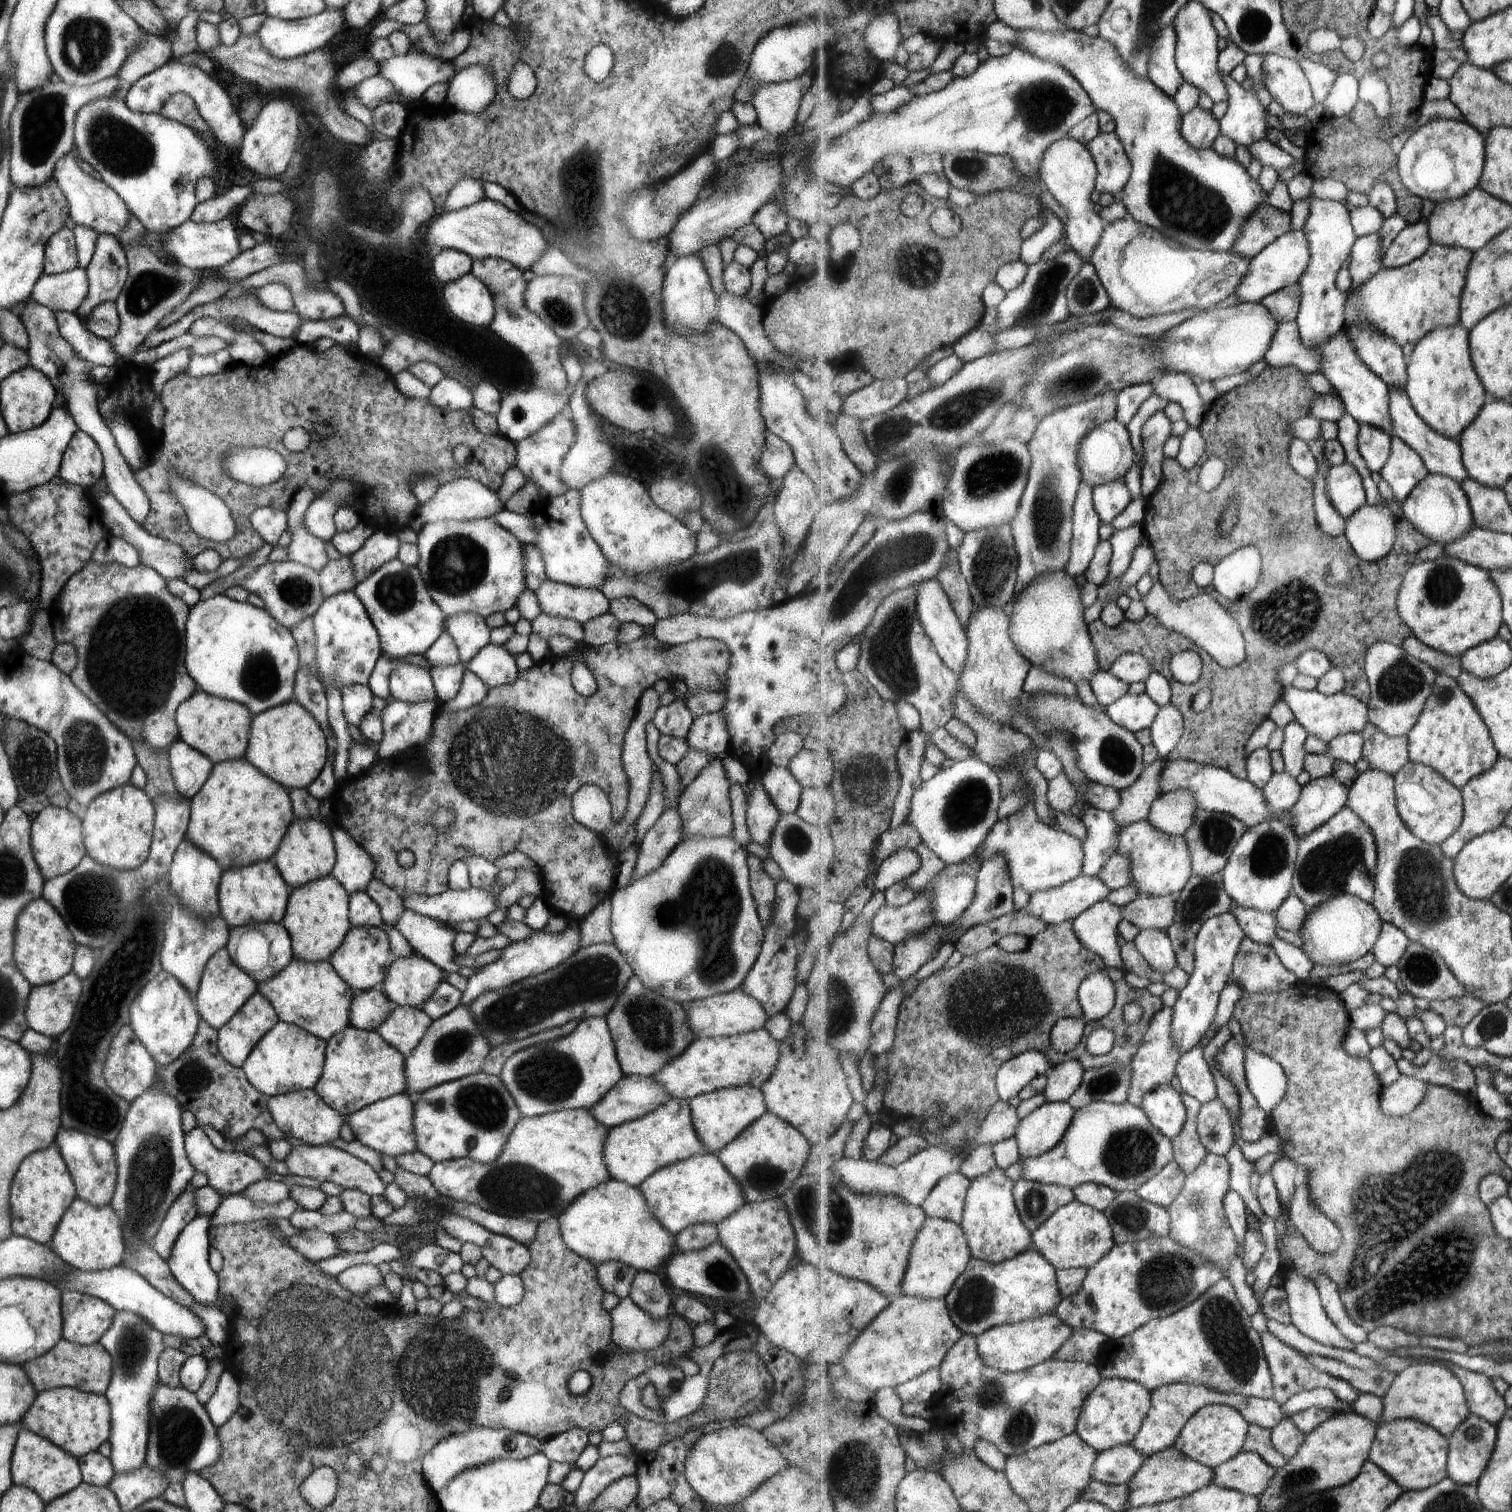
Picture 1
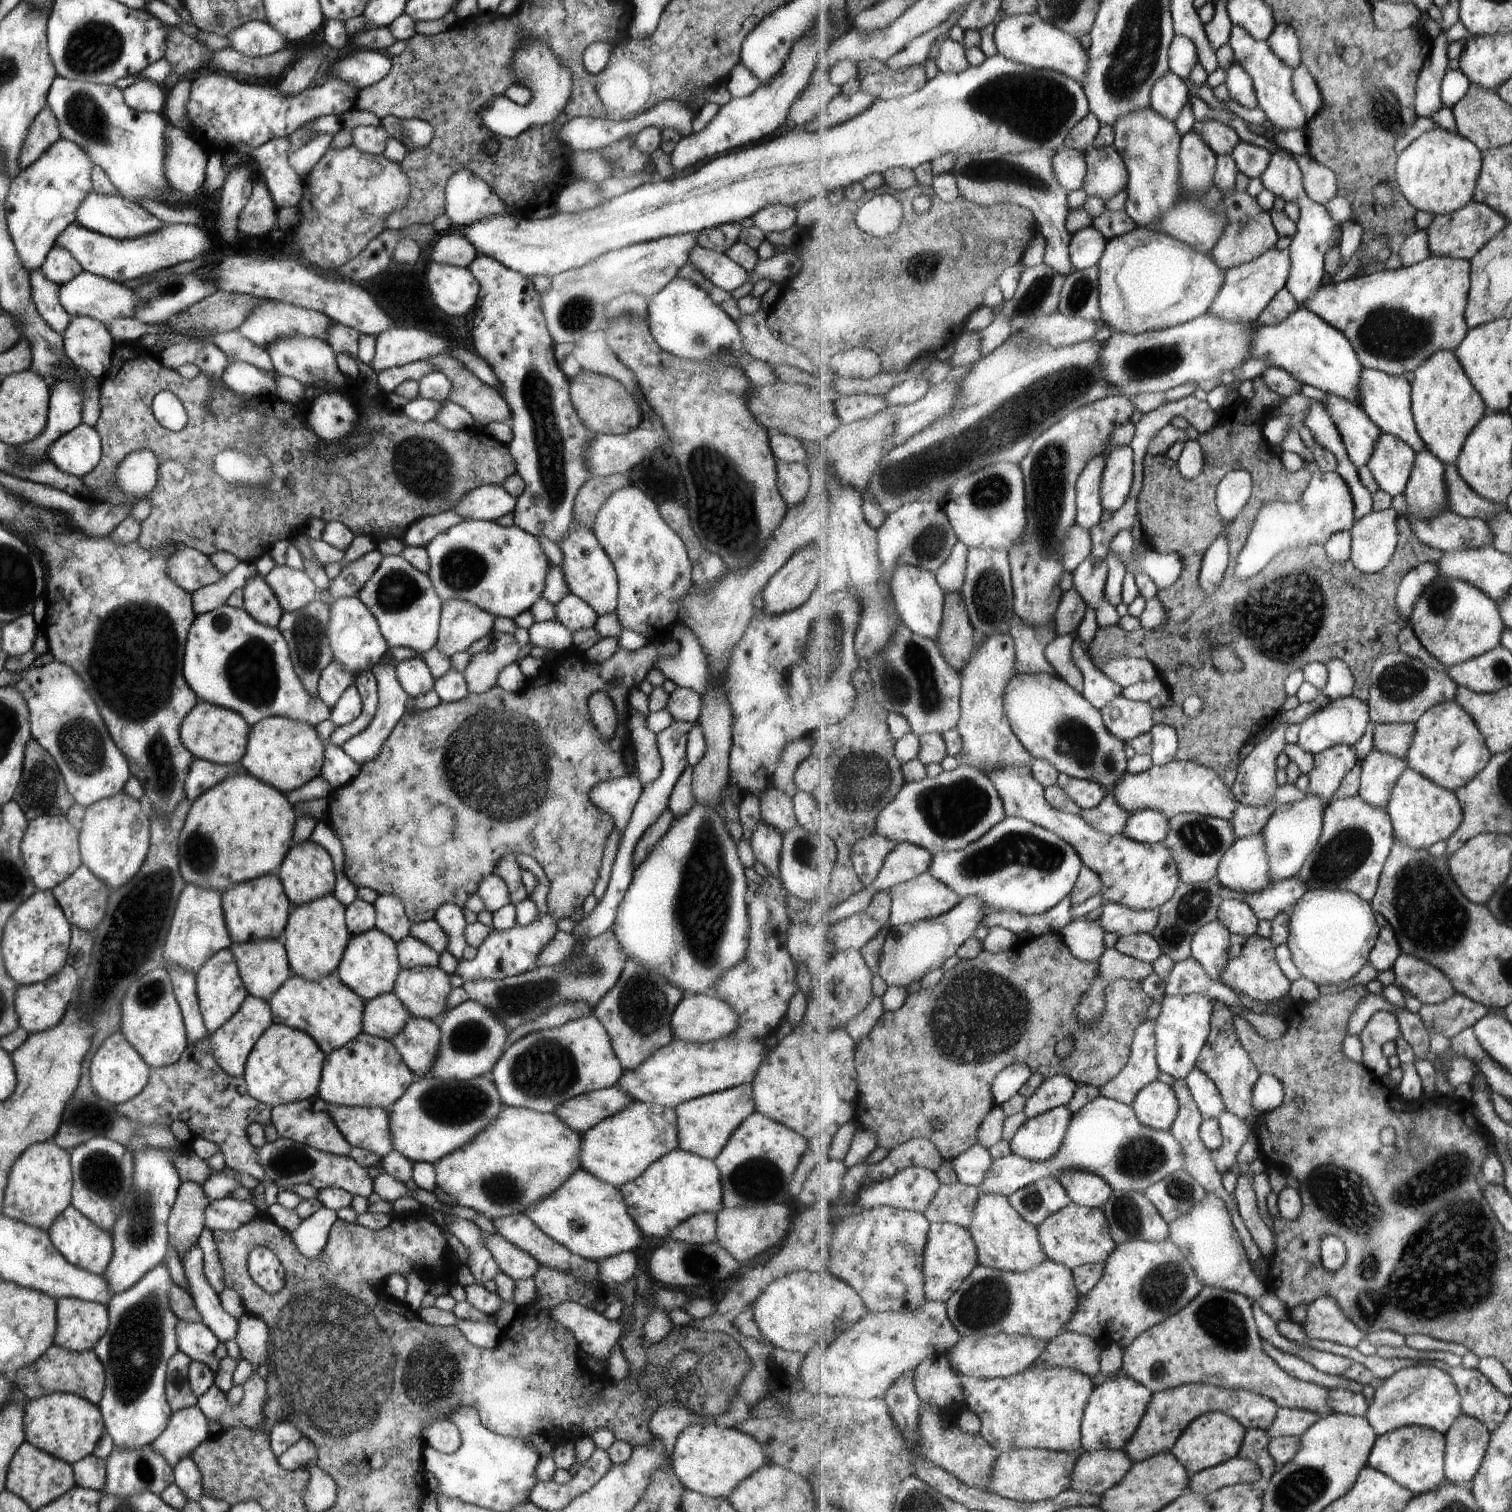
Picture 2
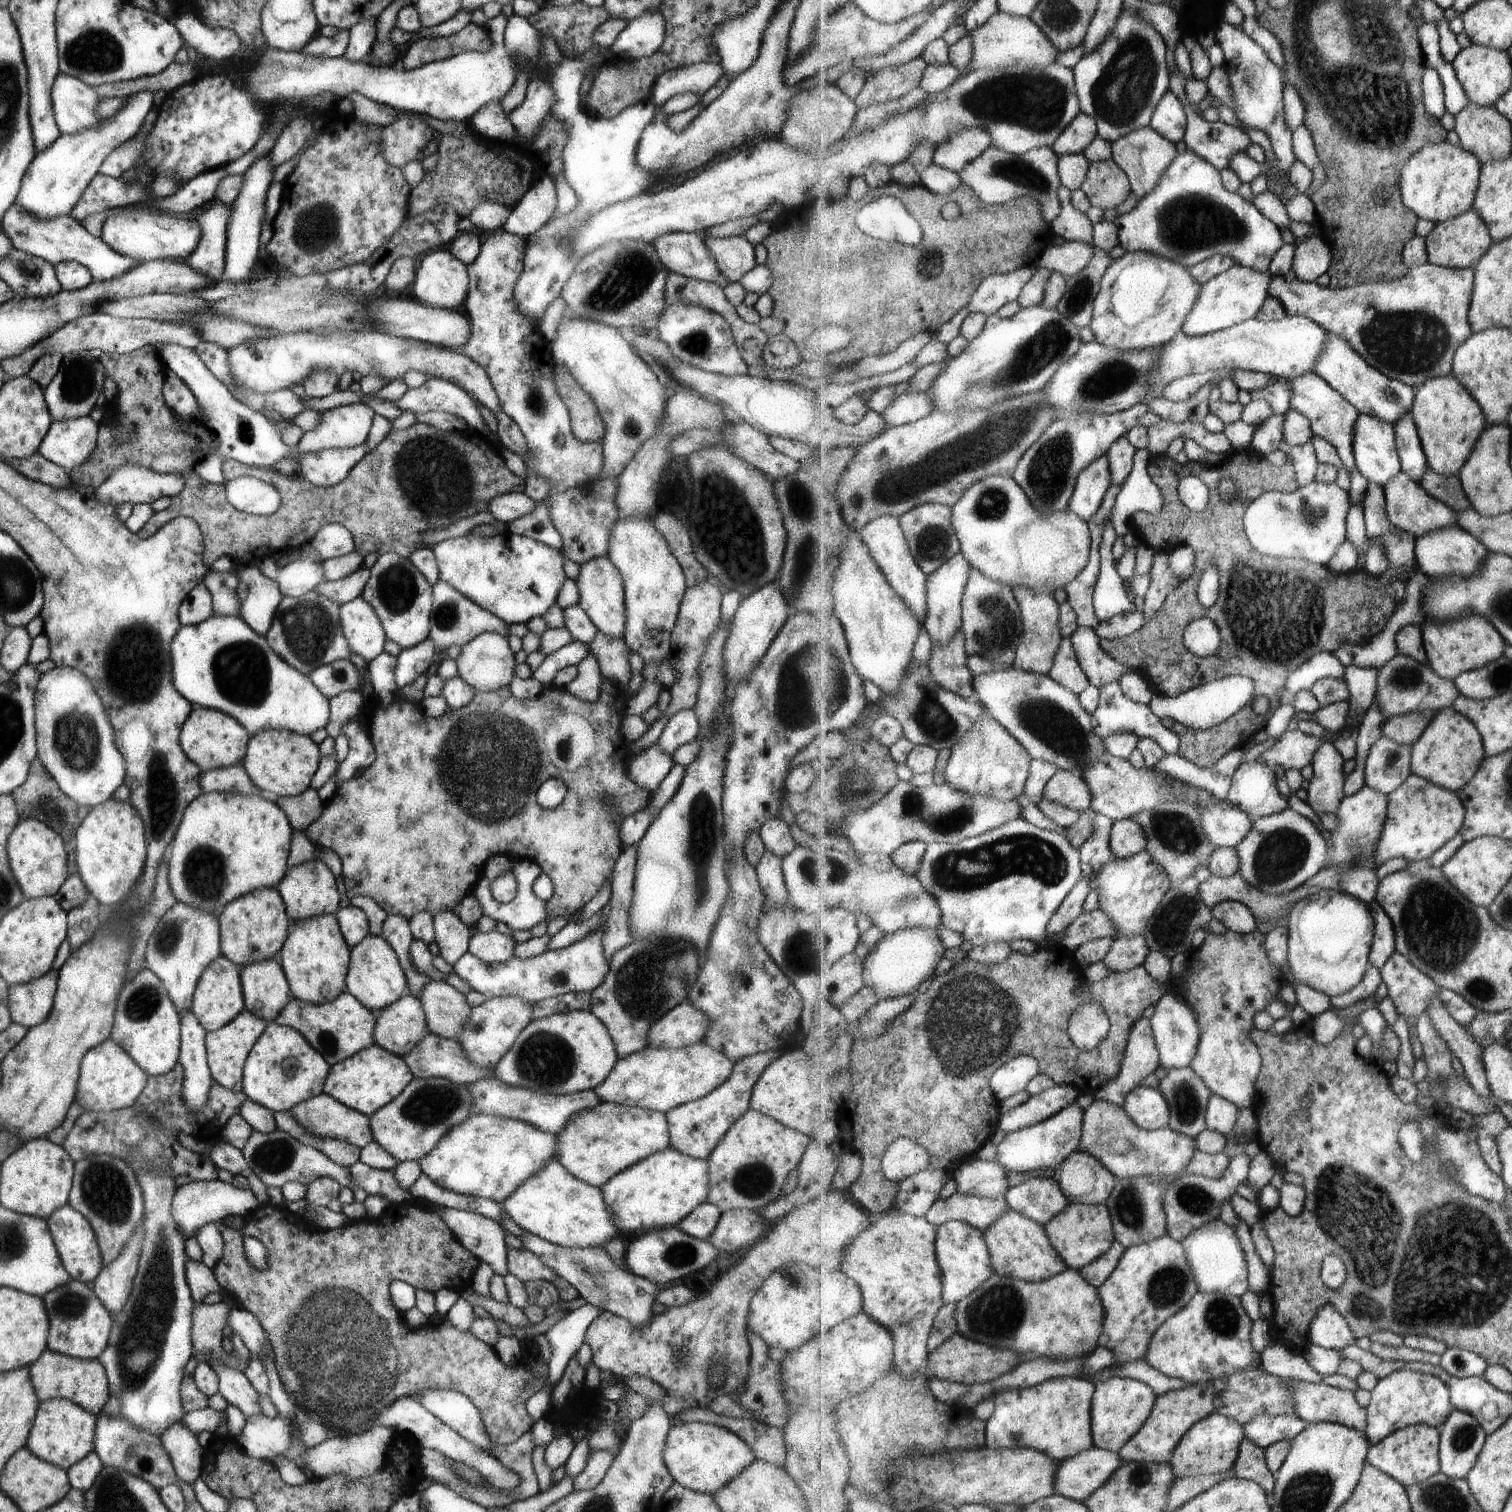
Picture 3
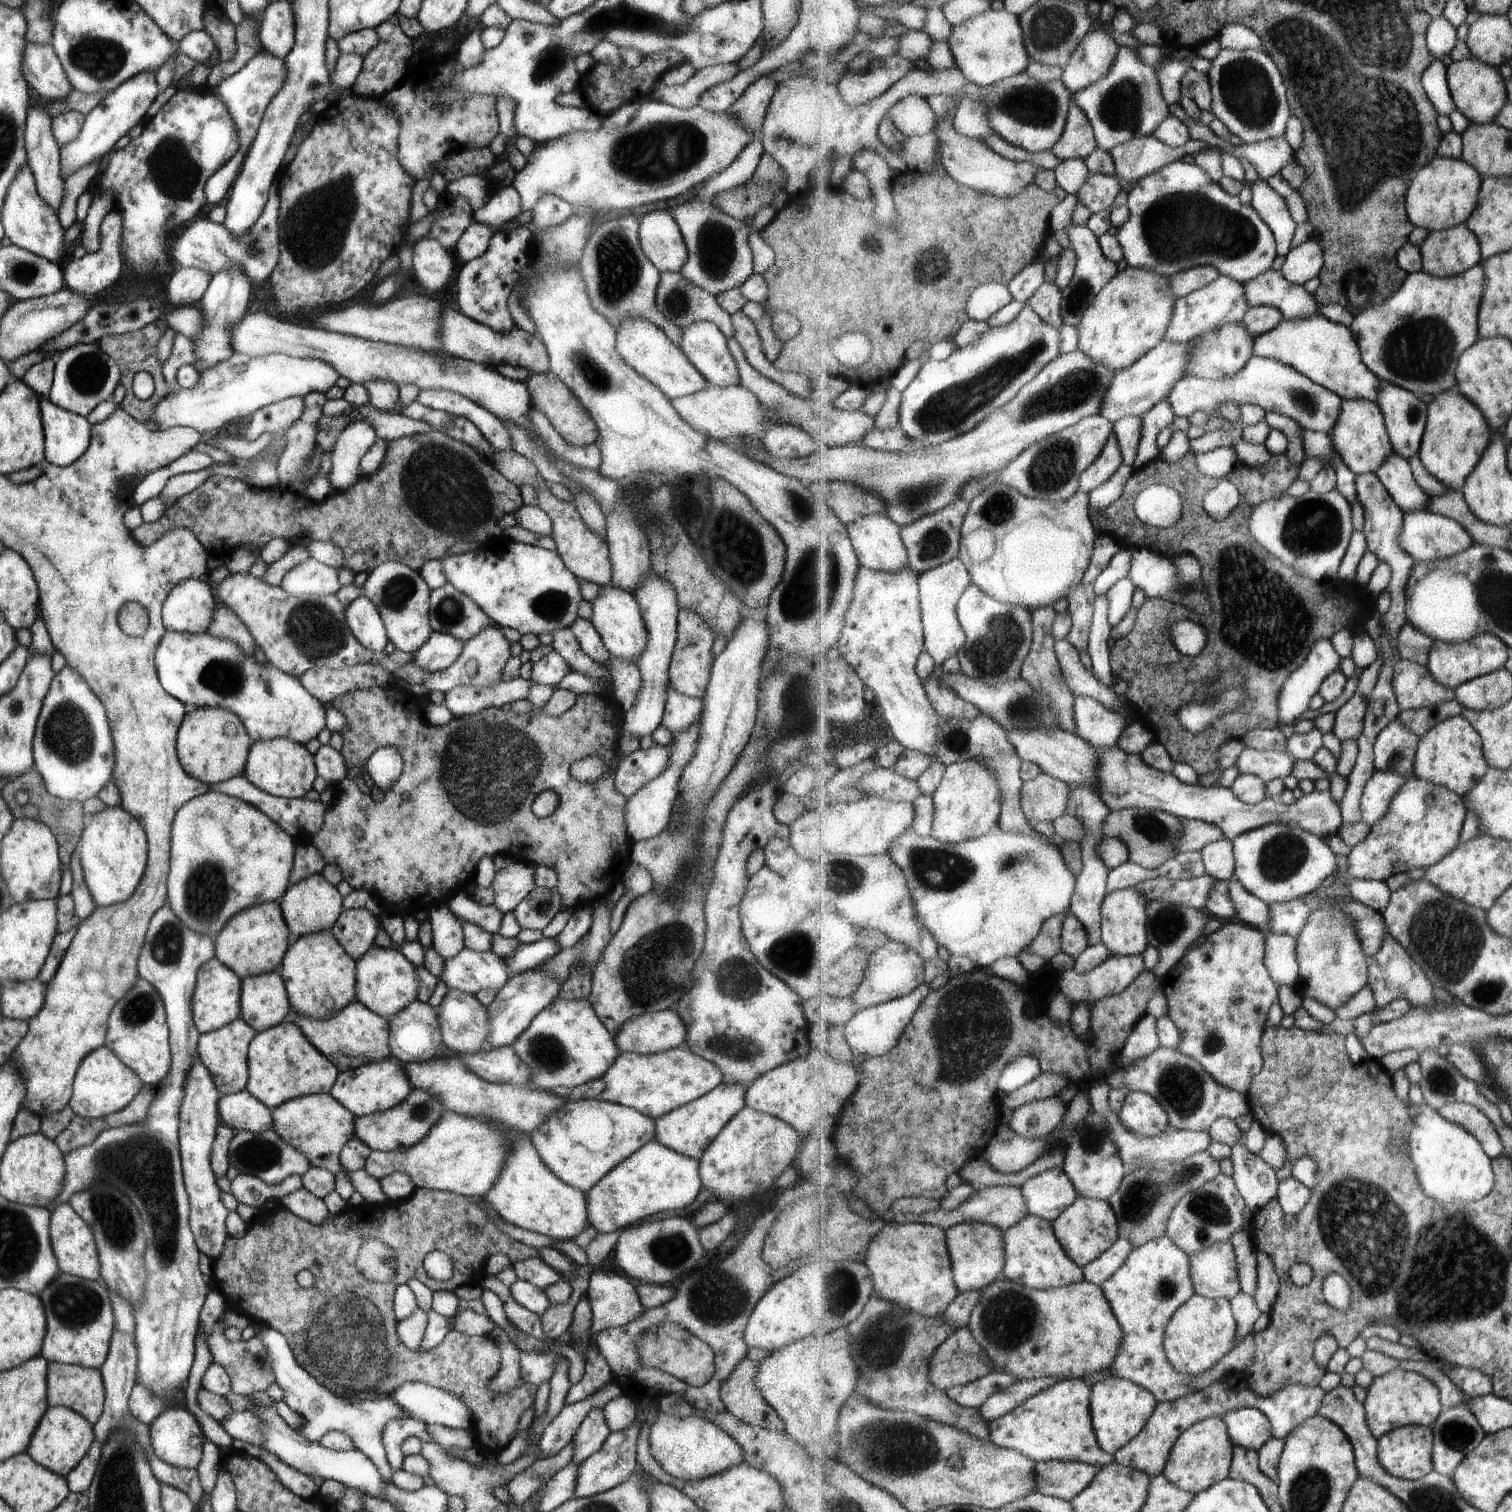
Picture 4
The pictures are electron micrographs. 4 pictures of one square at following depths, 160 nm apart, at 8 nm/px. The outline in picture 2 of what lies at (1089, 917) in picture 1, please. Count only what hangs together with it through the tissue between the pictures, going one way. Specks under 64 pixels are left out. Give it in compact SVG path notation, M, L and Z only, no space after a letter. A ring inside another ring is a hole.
M1072 919L1069 924L1061 928L1059 934L1066 941L1071 952L1083 962L1098 962L1107 952L1105 944L1105 930L1101 928L1100 920L1089 921Z

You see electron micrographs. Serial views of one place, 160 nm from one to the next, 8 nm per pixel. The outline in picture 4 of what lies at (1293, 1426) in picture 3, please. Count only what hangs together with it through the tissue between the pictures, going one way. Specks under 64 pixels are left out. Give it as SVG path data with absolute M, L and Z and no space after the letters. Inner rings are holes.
M1240 1408L1219 1417L1226 1422L1235 1446L1258 1451L1273 1438L1272 1424L1259 1409Z

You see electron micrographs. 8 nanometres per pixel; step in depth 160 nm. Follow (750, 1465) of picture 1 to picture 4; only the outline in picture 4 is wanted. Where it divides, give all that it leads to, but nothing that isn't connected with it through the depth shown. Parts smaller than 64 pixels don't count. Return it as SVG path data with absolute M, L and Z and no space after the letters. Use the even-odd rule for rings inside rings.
M658 1410L647 1440L652 1458L674 1479L697 1480L743 1462L743 1451L735 1440L697 1412L678 1417Z

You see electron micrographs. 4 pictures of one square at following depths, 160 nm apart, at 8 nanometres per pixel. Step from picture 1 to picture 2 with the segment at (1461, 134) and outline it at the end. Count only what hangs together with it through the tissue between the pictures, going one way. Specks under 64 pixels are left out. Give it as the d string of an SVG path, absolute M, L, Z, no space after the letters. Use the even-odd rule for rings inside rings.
M1433 128L1401 152L1396 165L1399 187L1419 211L1433 216L1459 211L1474 200L1484 156L1485 152L1473 140L1458 131Z

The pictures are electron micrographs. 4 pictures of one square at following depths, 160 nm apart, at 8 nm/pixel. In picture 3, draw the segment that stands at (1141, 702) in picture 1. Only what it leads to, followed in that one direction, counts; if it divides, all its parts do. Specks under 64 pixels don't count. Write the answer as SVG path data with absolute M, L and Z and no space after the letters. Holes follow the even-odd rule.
M1119 681L1107 683L1100 688L1100 705L1093 718L1095 722L1094 732L1103 739L1115 733L1133 733L1140 739L1149 737L1156 740L1166 750L1167 755L1177 755L1180 752L1179 735L1166 727L1149 705L1136 703L1134 700L1127 698L1123 694Z

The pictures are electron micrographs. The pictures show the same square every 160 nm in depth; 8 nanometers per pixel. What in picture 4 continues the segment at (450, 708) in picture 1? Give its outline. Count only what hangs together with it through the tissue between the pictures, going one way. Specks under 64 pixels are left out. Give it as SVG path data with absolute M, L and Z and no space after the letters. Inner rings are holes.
M489 625L464 642L456 661L446 669L429 672L407 663L391 674L395 679L405 680L409 685L421 684L421 686L427 686L429 692L439 691L444 693L455 685L491 686L497 681L501 681L500 672L510 656L510 645L511 643L505 638L501 629L498 629L495 625Z

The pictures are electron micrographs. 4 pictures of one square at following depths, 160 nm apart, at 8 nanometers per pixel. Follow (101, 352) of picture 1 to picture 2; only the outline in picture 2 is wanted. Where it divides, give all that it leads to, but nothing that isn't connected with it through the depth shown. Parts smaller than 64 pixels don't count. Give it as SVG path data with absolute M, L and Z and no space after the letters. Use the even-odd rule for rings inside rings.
M39 269L31 270L28 276L35 309L47 326L61 335L69 325L71 317L57 300L57 286L45 280Z

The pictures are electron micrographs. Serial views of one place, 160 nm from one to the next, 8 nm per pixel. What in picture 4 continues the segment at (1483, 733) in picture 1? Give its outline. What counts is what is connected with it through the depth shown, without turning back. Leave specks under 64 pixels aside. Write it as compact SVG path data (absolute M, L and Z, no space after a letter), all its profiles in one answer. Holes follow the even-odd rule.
M1457 715L1434 726L1420 738L1415 759L1415 776L1432 783L1446 786L1465 798L1489 770L1482 736L1470 720Z

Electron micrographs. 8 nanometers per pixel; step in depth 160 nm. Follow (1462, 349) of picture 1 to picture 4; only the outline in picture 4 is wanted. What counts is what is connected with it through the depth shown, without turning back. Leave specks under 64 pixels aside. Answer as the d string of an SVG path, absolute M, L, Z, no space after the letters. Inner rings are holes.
M1459 390L1443 391L1433 396L1428 404L1427 418L1419 458L1449 490L1461 491L1467 477L1477 468L1492 444L1490 424L1479 407Z

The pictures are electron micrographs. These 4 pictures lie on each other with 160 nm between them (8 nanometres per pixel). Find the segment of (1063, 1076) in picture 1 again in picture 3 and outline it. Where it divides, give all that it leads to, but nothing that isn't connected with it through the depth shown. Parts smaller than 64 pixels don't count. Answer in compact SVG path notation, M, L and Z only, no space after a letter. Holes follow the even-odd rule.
M1055 1085L1052 1089L1028 1098L1024 1103L1000 1115L999 1128L1006 1134L1032 1127L1066 1109L1081 1093L1073 1085Z

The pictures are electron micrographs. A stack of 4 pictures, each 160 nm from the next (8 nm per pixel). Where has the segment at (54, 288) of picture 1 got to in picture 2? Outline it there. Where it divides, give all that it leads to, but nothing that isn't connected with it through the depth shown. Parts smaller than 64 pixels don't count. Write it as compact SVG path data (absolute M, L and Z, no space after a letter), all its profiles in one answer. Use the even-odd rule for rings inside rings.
M84 271L79 272L75 278L71 278L70 282L57 286L57 300L61 304L61 308L70 317L74 318L78 315L89 316L94 320L99 320L104 326L107 325L107 322L115 320L115 318L132 318L133 314L131 312L135 312L133 290L125 288L123 284L112 282Z

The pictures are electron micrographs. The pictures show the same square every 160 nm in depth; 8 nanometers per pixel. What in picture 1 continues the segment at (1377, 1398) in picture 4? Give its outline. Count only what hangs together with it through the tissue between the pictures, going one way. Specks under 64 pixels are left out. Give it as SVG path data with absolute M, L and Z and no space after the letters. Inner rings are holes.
M1419 1361L1414 1366L1403 1370L1395 1378L1389 1392L1385 1394L1383 1404L1385 1410L1379 1423L1413 1418L1437 1429L1447 1438L1451 1438L1461 1424L1472 1416L1462 1381L1440 1362Z

